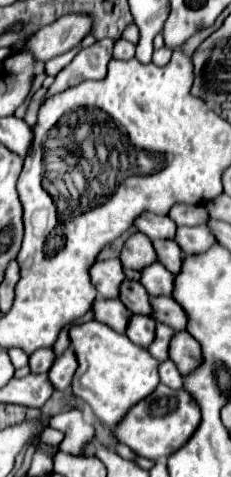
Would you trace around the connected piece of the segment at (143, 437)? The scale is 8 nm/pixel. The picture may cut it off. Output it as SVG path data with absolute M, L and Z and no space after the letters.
M158 384L158 388L134 404L128 414L112 428L112 436L126 444L136 456L144 456L148 460L168 458L172 452L182 448L188 438L194 434L194 430L200 424L200 408L196 400L186 390L172 390L164 384Z

